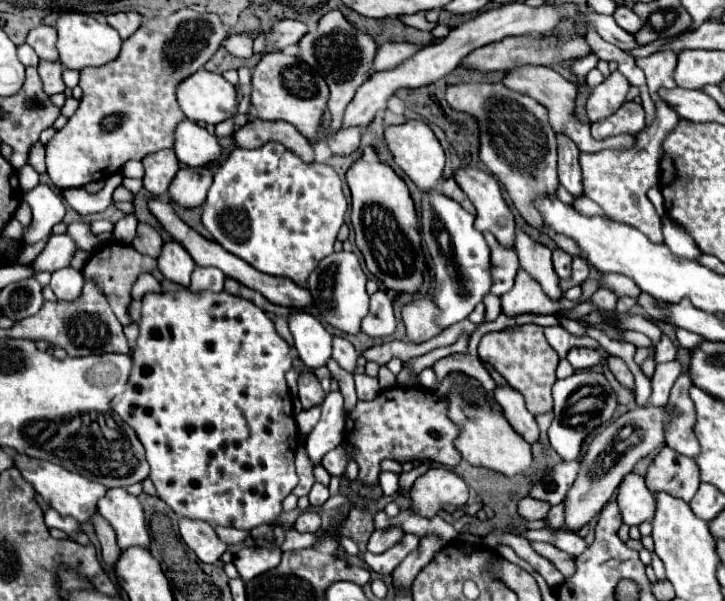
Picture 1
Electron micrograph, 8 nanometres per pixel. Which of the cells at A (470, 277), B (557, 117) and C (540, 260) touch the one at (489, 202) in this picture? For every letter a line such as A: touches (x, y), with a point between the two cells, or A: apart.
A: touches (474, 226)
B: apart
C: touches (514, 236)

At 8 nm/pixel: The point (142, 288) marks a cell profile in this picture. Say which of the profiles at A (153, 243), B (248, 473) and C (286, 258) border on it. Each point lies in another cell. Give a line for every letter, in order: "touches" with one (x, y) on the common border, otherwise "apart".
A: apart
B: touches (141, 302)
C: apart

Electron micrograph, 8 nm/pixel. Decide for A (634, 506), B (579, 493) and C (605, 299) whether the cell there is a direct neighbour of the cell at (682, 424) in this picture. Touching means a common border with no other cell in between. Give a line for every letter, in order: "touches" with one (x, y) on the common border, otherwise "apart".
A: apart
B: touches (666, 422)
C: apart

